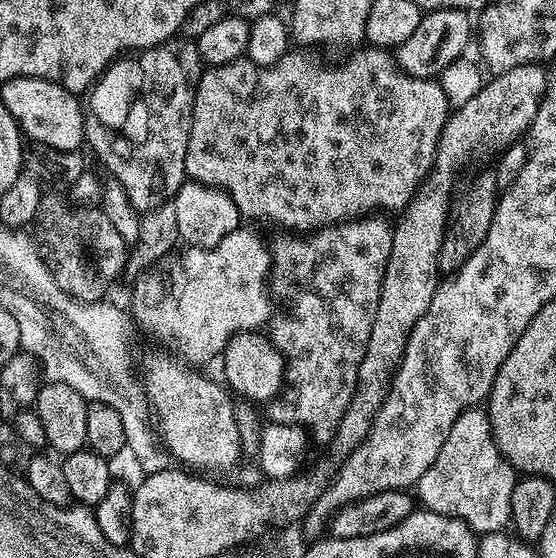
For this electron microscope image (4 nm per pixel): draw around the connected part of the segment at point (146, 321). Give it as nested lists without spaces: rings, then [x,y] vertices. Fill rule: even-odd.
[[[247,227],[235,228],[214,248],[185,247],[184,253],[181,251],[175,259],[165,258],[135,277],[133,284],[136,285],[132,288],[131,319],[136,324],[138,322],[142,327],[165,336],[168,340],[176,340],[177,346],[180,347],[179,355],[193,365],[200,366],[203,360],[212,360],[215,356],[217,359],[232,336],[237,336],[240,332],[263,329],[263,324],[267,325],[273,319],[270,277],[274,256],[269,245],[268,248],[264,245],[263,238]]]

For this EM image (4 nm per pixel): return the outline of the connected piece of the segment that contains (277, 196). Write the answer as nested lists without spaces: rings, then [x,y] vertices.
[[[296,46],[287,51],[276,64],[268,67],[260,67],[247,58],[205,67],[196,87],[190,142],[186,146],[184,175],[189,181],[224,192],[234,202],[234,206],[238,206],[245,221],[257,220],[260,224],[277,224],[278,227],[285,228],[288,231],[285,233],[288,234],[317,233],[341,222],[379,213],[376,212],[379,208],[384,212],[403,213],[416,197],[421,182],[427,178],[433,162],[436,161],[438,142],[450,115],[450,105],[439,79],[423,80],[406,74],[396,63],[395,55],[391,51],[371,46],[356,46],[349,51],[352,52],[349,56],[342,57],[337,64],[331,64],[326,57],[319,56],[316,52],[319,51]]]

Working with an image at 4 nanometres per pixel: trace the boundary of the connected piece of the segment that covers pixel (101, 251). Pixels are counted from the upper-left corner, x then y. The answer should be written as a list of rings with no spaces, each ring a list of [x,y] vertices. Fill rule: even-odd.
[[[44,190],[44,191],[41,191],[41,193],[40,193],[40,201],[39,201],[39,202],[38,202],[38,214],[37,214],[37,215],[36,215],[36,218],[35,218],[35,220],[33,220],[33,221],[32,221],[32,223],[31,223],[31,225],[30,225],[30,235],[31,235],[31,237],[32,237],[32,241],[34,241],[34,243],[36,243],[36,249],[37,249],[37,250],[38,250],[38,258],[42,258],[42,262],[46,262],[46,270],[50,270],[50,278],[54,278],[54,282],[58,282],[58,286],[59,286],[59,287],[60,287],[60,289],[62,289],[62,291],[64,291],[64,292],[65,292],[65,293],[67,293],[67,294],[68,294],[68,295],[69,295],[69,296],[74,296],[74,297],[76,297],[76,298],[77,298],[77,299],[79,299],[79,300],[81,300],[81,301],[82,301],[82,302],[83,302],[83,303],[86,303],[86,304],[94,304],[94,303],[97,303],[97,301],[99,301],[99,300],[100,300],[100,299],[101,299],[101,297],[103,297],[103,296],[100,296],[100,295],[102,295],[102,294],[103,294],[103,292],[104,292],[104,286],[103,286],[103,284],[102,284],[102,283],[101,283],[101,282],[100,282],[100,276],[101,276],[101,278],[102,278],[102,279],[104,279],[104,280],[112,280],[112,279],[114,279],[114,278],[115,278],[115,276],[116,276],[116,275],[118,275],[118,274],[119,274],[119,272],[121,272],[121,273],[123,273],[123,272],[124,272],[124,271],[125,271],[125,268],[126,268],[126,265],[127,265],[127,263],[128,263],[128,257],[129,257],[129,255],[130,255],[130,246],[129,246],[129,245],[128,245],[128,243],[126,243],[126,242],[125,242],[125,240],[124,240],[124,239],[123,239],[123,238],[122,238],[122,234],[118,234],[118,229],[116,229],[116,228],[115,228],[115,227],[114,227],[114,225],[113,225],[113,224],[112,224],[112,223],[111,223],[111,222],[110,222],[110,218],[106,218],[106,214],[105,214],[105,213],[104,213],[104,210],[103,210],[103,207],[100,207],[100,206],[85,206],[85,205],[84,205],[84,204],[83,204],[83,203],[80,203],[80,202],[73,202],[73,201],[72,201],[72,200],[71,200],[71,199],[69,199],[69,197],[68,197],[68,196],[67,196],[67,195],[65,195],[65,196],[66,196],[66,197],[64,197],[64,196],[59,196],[59,194],[58,194],[58,193],[56,193],[56,192],[59,192],[59,191],[56,191],[56,190]],[[88,248],[89,248],[89,250],[90,250],[90,251],[92,251],[92,256],[93,256],[93,258],[94,258],[94,259],[96,259],[96,268],[97,268],[97,270],[98,270],[98,271],[100,271],[100,276],[99,276],[99,274],[98,274],[98,273],[96,273],[96,272],[95,272],[95,270],[94,270],[94,269],[92,269],[92,268],[91,268],[91,266],[90,266],[90,265],[88,265]]]

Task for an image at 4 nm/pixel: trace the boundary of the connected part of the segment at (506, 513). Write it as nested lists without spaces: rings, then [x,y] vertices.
[[[483,407],[468,408],[450,426],[450,434],[446,442],[442,442],[442,450],[438,450],[438,458],[434,458],[430,470],[422,474],[422,478],[414,485],[415,491],[420,491],[420,500],[425,509],[437,512],[443,516],[453,516],[455,520],[466,522],[473,532],[502,532],[509,527],[511,521],[510,494],[514,494],[514,486],[518,473],[510,462],[498,450],[492,433],[492,422]]]

